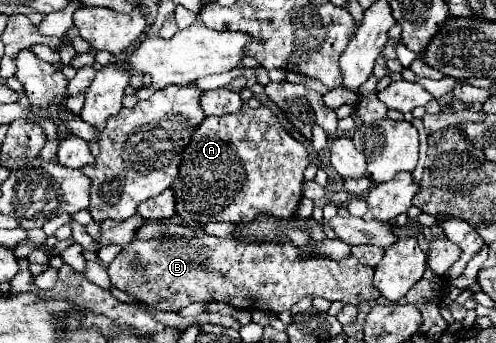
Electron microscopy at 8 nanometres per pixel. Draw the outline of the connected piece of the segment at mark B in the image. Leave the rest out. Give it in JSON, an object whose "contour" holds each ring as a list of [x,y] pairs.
{"contour":[[[144,222],[138,230],[132,242],[122,248],[122,252],[114,258],[114,262],[108,268],[110,280],[116,288],[136,296],[140,302],[160,310],[160,312],[178,312],[186,308],[190,302],[226,302],[232,304],[238,310],[268,310],[274,314],[280,314],[284,310],[290,310],[298,300],[304,296],[310,298],[326,298],[330,302],[338,300],[342,304],[354,304],[360,306],[364,302],[372,302],[380,296],[380,290],[374,288],[372,276],[374,270],[360,264],[354,256],[336,262],[330,258],[310,258],[302,254],[298,246],[292,242],[260,242],[260,244],[244,244],[236,238],[218,238],[210,236],[200,228],[190,228],[182,224],[172,222]]]}

